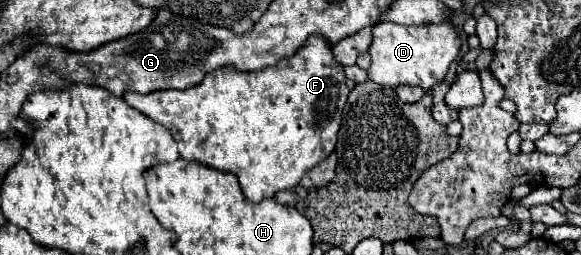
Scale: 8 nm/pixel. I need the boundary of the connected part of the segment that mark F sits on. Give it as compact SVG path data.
M310 36L294 56L286 57L276 66L266 67L260 72L218 68L216 72L204 76L198 86L186 90L156 90L150 94L124 92L122 98L132 108L170 130L184 160L234 174L244 198L256 204L264 198L272 198L280 190L296 188L300 178L310 168L334 152L348 92L344 68L332 60L332 50L328 44L324 44L320 36Z

